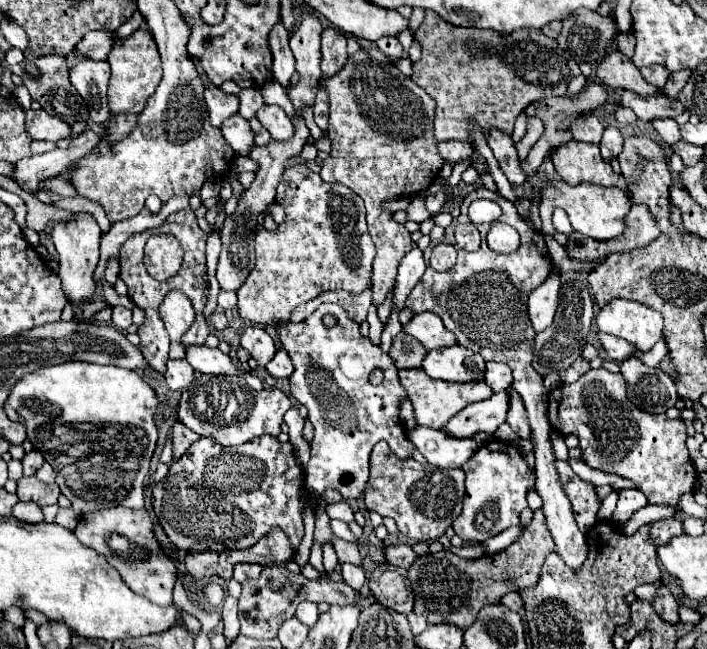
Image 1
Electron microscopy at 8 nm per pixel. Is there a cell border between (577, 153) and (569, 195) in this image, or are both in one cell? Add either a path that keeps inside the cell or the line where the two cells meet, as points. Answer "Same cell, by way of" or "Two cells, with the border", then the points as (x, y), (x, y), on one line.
Two cells, with the border (557, 176), (571, 186), (584, 183), (604, 187), (616, 186), (623, 190), (626, 195), (629, 195)

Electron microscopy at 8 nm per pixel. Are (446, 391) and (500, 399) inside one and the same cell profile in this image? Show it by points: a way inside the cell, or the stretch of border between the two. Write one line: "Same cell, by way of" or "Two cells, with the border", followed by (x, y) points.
Two cells, with the border (442, 430), (447, 425), (447, 422), (455, 414), (461, 412), (463, 408), (472, 403), (487, 400), (494, 393)

